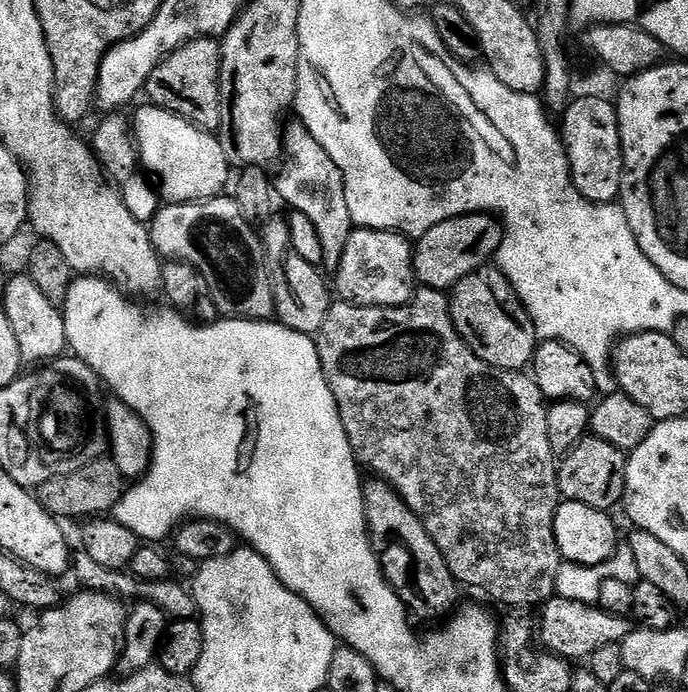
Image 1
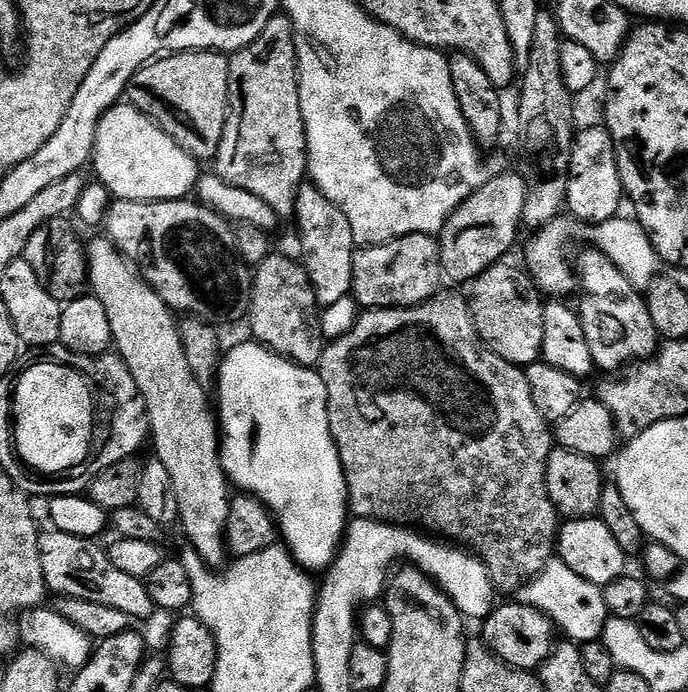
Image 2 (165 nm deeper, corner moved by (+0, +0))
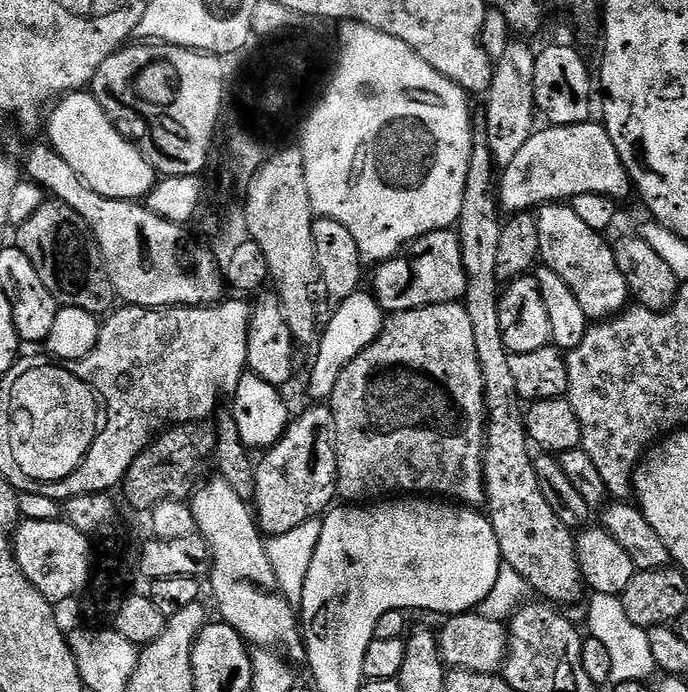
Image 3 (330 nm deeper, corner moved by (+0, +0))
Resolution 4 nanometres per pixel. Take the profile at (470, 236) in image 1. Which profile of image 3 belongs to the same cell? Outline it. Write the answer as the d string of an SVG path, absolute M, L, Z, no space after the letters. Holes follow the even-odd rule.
M603 123L558 124L544 126L533 132L530 142L518 150L514 162L502 170L498 182L498 203L505 213L515 214L536 210L553 202L568 202L573 196L582 194L602 194L620 202L623 196L633 195L633 192L634 185L628 177L626 166Z

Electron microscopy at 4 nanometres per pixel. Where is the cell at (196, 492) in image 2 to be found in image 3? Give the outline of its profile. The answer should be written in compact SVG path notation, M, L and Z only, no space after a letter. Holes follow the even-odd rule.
M215 478L209 484L204 484L196 492L196 497L193 498L192 504L190 504L190 511L194 514L196 519L196 527L198 529L199 535L203 536L204 540L207 541L212 551L212 566L210 569L210 581L212 580L212 596L216 599L216 608L220 611L219 619L225 624L234 626L234 630L238 630L238 634L242 639L247 640L249 645L257 646L260 648L275 648L288 652L288 657L291 661L297 662L296 660L303 661L305 659L306 653L304 650L304 638L301 629L298 627L296 629L296 620L298 624L298 612L294 607L293 601L287 600L283 593L280 592L280 586L278 584L278 578L276 577L276 567L270 562L268 557L268 545L266 543L265 537L260 531L259 524L256 523L255 515L250 509L249 501L238 498L238 494L234 494L234 486L230 486L223 478Z

